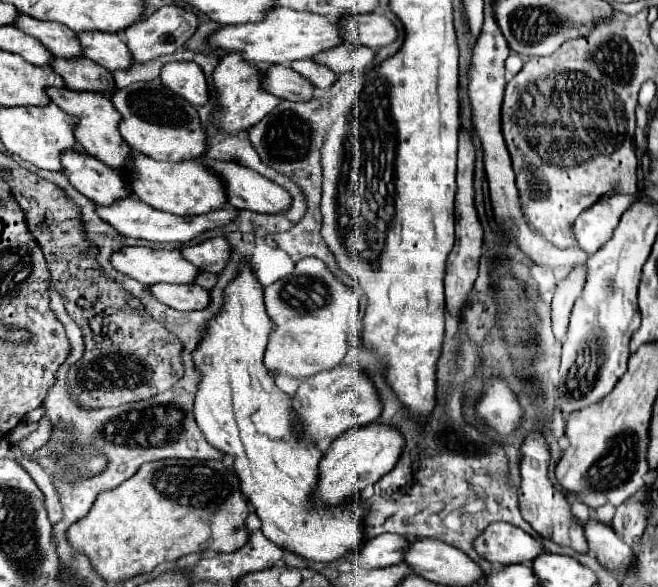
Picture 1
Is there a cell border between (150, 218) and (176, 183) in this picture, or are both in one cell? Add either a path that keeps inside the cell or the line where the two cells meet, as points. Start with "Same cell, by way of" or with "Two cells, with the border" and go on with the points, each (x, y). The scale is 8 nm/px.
Two cells, with the border (133, 196), (138, 197), (140, 201), (144, 201), (150, 207), (181, 216), (203, 215), (226, 208), (228, 205)

